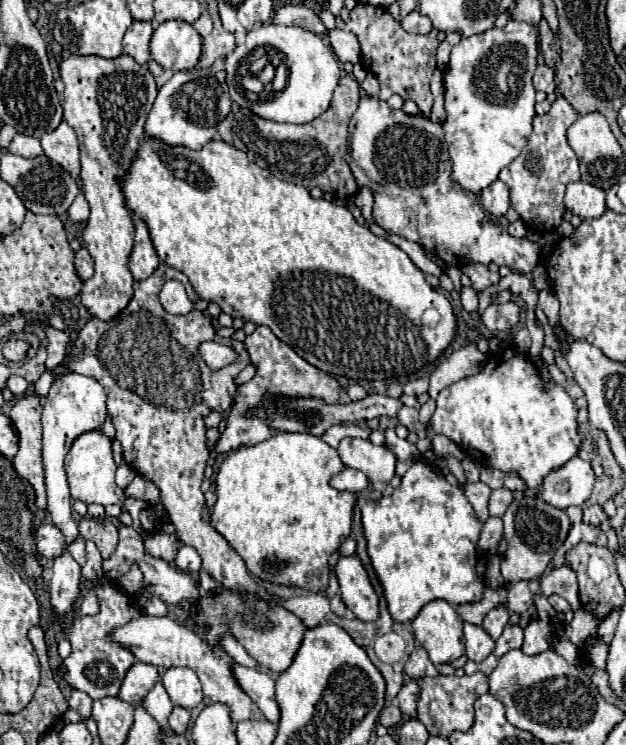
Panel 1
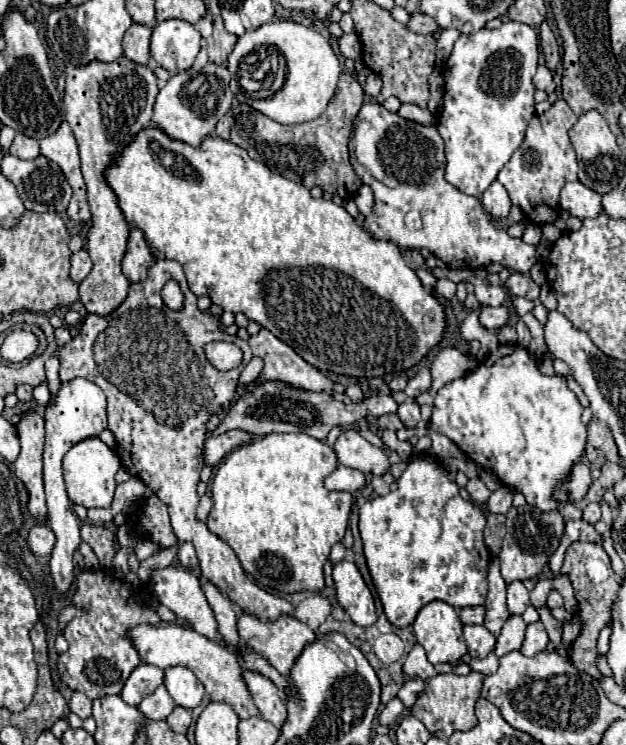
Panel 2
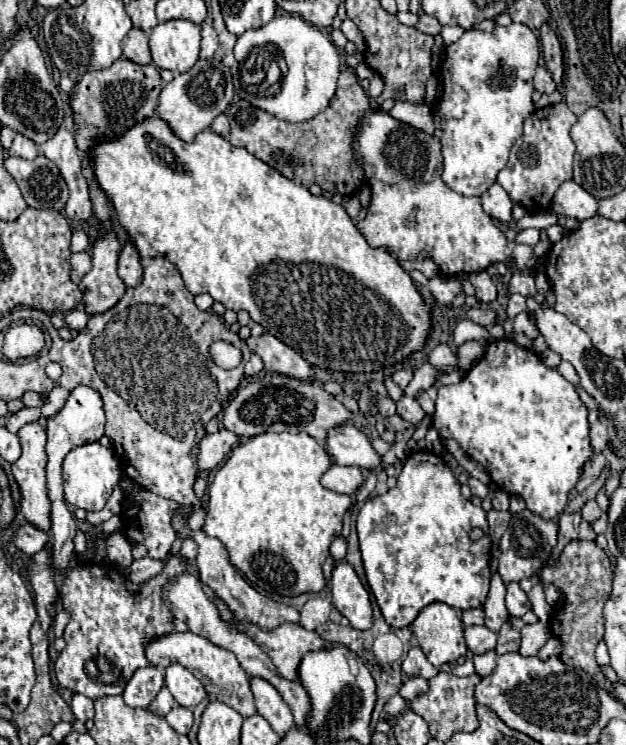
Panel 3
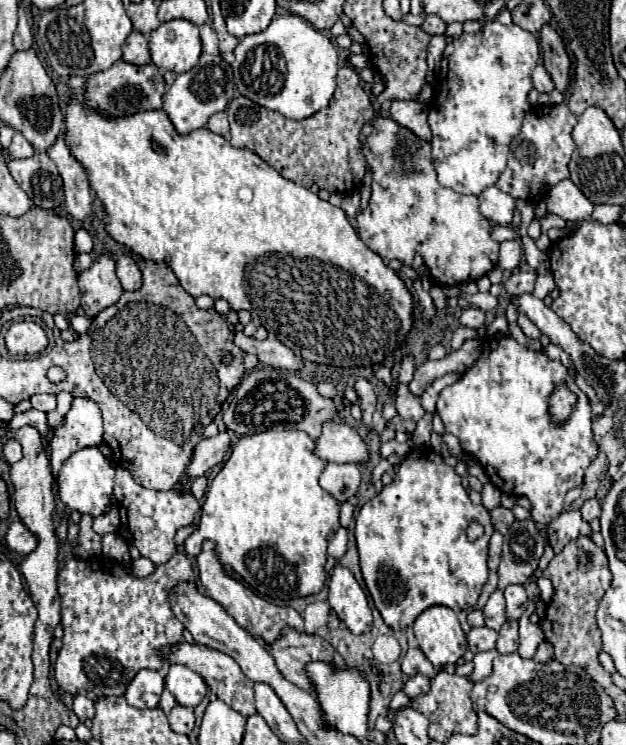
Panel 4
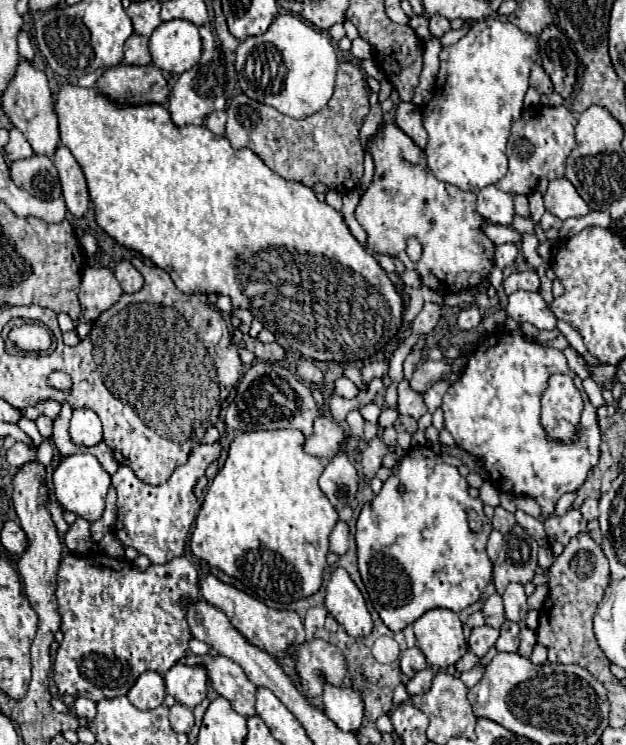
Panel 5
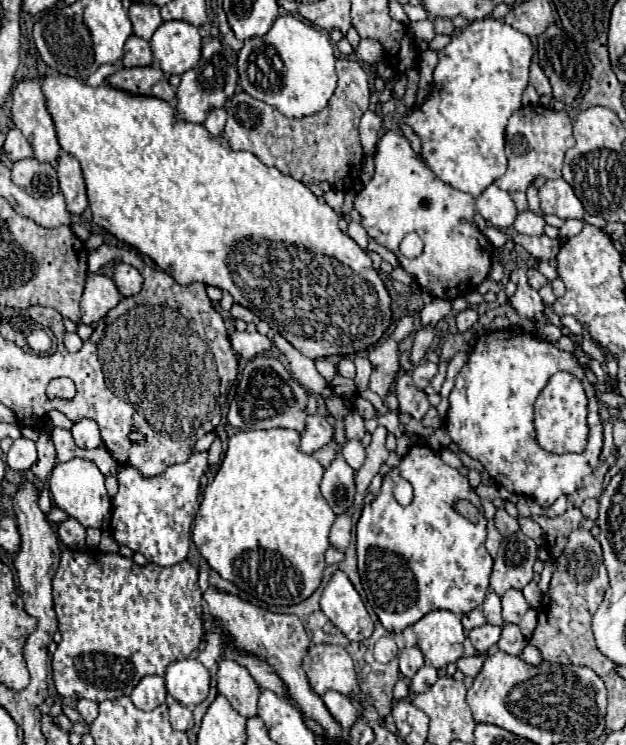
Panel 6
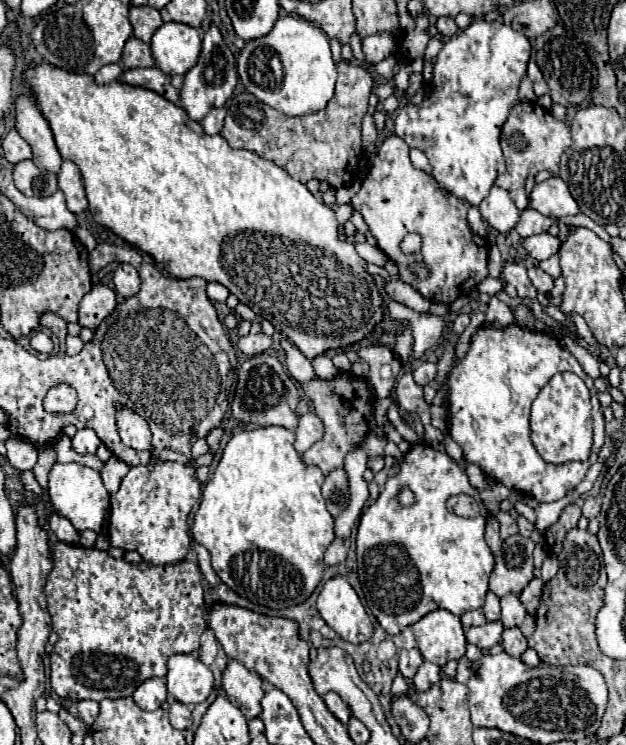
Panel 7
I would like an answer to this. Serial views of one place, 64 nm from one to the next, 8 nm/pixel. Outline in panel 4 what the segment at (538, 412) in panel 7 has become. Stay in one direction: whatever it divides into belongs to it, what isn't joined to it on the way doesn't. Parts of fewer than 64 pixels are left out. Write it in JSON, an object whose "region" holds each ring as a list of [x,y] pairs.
{"region":[[[560,384],[556,388],[556,392],[552,394],[552,400],[550,400],[552,418],[556,422],[564,422],[568,418],[568,414],[572,412],[574,402],[576,402],[576,396],[572,396],[572,392],[568,392],[568,388],[564,388],[564,384]]]}

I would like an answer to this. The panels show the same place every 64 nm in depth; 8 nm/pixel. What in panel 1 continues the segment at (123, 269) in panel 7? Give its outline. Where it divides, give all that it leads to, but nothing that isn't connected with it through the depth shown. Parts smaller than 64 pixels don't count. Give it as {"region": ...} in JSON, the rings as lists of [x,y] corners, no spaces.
{"region":[[[134,218],[134,226],[136,226],[136,236],[134,236],[134,248],[128,266],[130,272],[134,274],[134,280],[146,280],[158,268],[160,260],[150,240],[148,226],[140,218]]]}

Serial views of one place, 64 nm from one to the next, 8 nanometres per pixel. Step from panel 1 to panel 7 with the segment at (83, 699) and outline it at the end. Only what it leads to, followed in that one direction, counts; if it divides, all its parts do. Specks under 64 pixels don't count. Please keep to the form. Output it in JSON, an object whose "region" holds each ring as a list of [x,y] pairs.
{"region":[[[80,700],[80,702],[78,702],[78,714],[80,714],[80,718],[82,718],[88,726],[92,726],[92,722],[94,722],[96,716],[98,716],[98,702],[94,702],[94,700]]]}

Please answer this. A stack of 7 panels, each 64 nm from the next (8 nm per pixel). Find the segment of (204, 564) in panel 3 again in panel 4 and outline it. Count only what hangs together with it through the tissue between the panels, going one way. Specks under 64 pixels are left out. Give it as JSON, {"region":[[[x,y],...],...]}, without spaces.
{"region":[[[206,540],[204,546],[202,546],[202,552],[196,556],[196,562],[198,562],[198,570],[200,570],[200,584],[204,586],[206,594],[212,596],[212,600],[216,600],[244,630],[252,632],[256,638],[262,638],[262,640],[276,640],[276,636],[280,636],[280,628],[284,628],[284,624],[292,626],[292,628],[300,628],[300,632],[304,630],[304,624],[302,624],[302,616],[294,610],[294,608],[288,608],[288,606],[276,606],[276,604],[270,604],[266,602],[264,598],[258,598],[250,588],[246,588],[242,582],[238,580],[232,580],[222,562],[218,560],[216,556],[216,544],[212,540]]]}

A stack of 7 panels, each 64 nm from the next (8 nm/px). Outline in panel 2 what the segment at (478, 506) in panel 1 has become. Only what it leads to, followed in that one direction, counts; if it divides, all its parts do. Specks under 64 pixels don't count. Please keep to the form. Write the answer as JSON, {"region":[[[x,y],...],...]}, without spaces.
{"region":[[[480,478],[468,480],[466,490],[468,490],[468,494],[470,494],[470,500],[476,502],[476,504],[486,504],[486,500],[488,500],[488,496],[490,496],[490,490],[486,488],[486,484],[484,484]]]}

